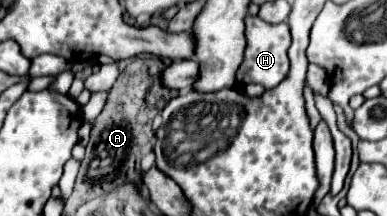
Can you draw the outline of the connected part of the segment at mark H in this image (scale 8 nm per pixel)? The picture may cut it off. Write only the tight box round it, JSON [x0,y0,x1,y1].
[238,16,290,88]

